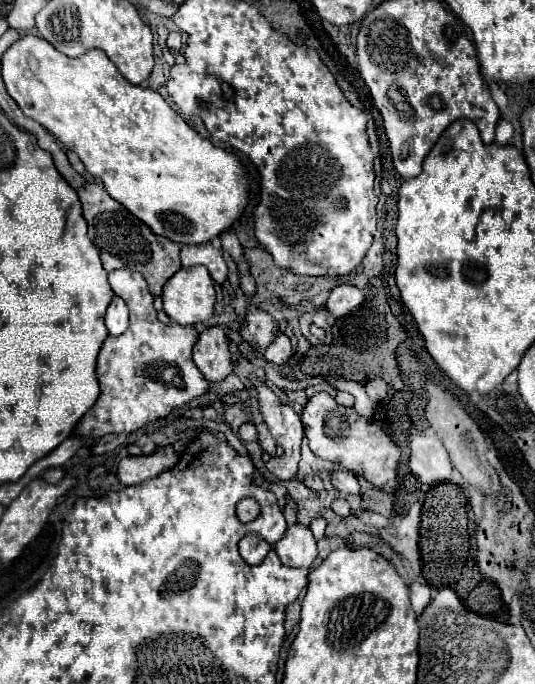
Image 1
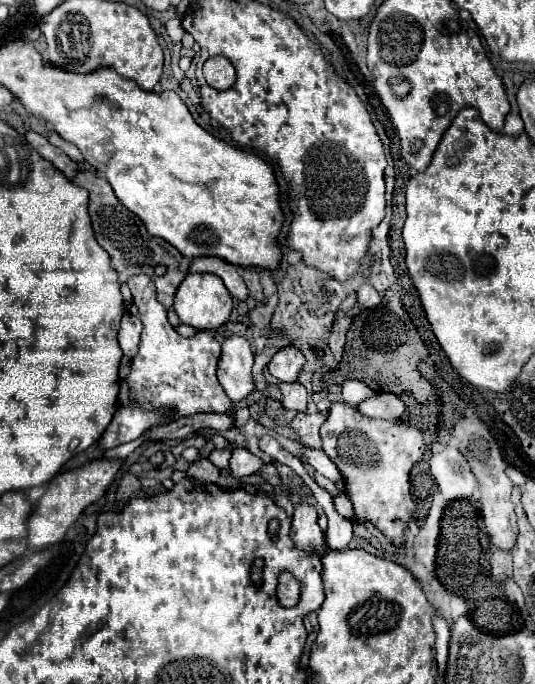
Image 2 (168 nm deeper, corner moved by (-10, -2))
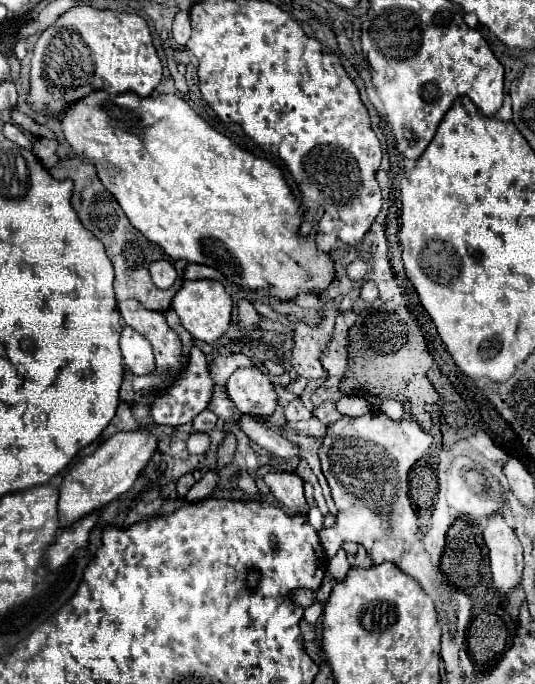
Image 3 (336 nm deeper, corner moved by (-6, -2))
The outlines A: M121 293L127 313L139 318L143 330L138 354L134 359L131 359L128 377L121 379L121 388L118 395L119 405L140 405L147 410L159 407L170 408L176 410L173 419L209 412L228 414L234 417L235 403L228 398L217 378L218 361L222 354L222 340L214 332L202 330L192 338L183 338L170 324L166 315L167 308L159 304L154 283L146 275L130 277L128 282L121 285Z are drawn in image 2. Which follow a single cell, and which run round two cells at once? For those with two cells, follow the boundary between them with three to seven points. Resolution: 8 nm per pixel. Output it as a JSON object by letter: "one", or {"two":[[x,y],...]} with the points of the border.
{"A":"one"}

